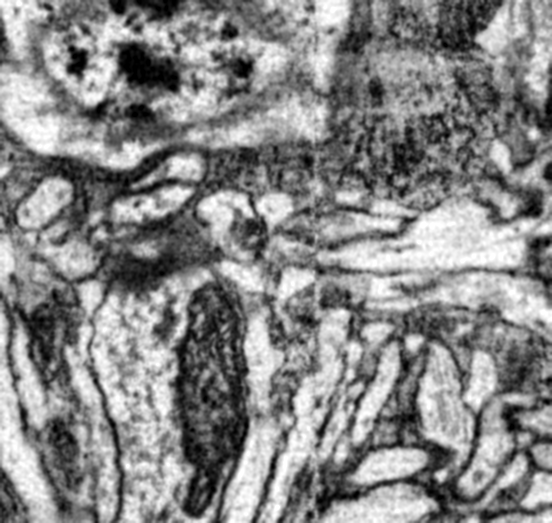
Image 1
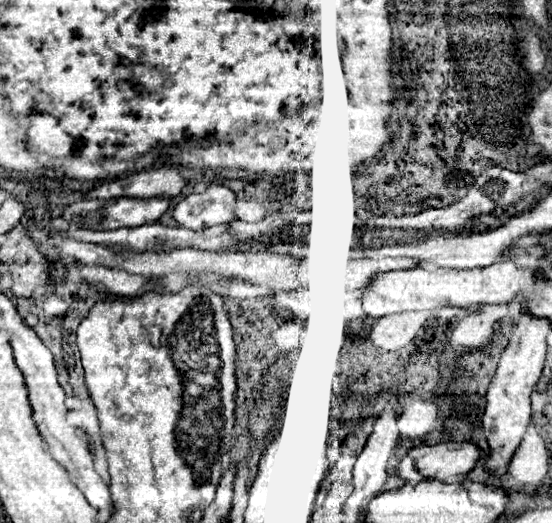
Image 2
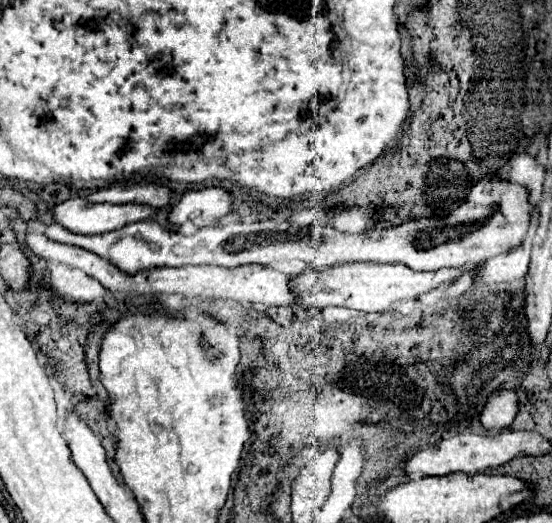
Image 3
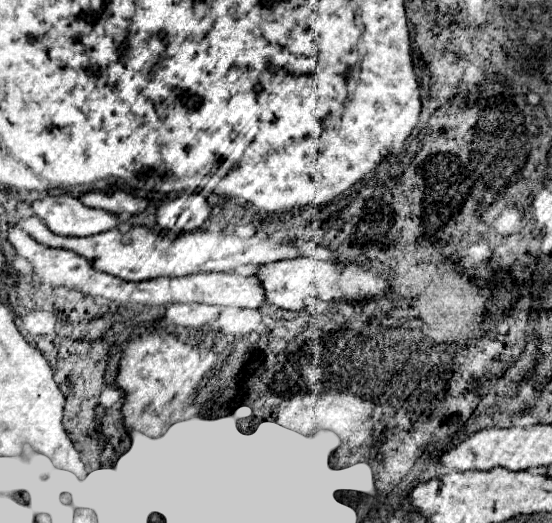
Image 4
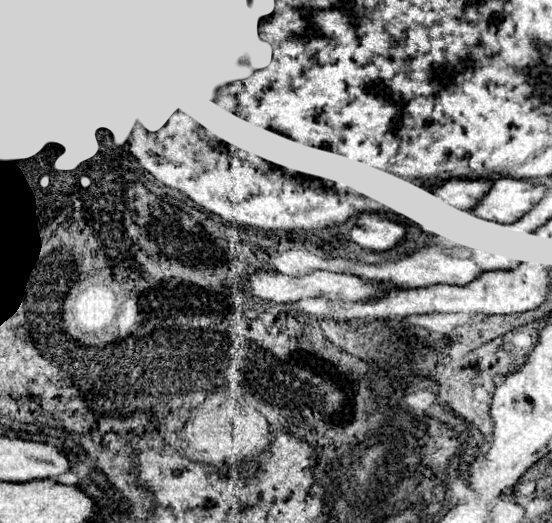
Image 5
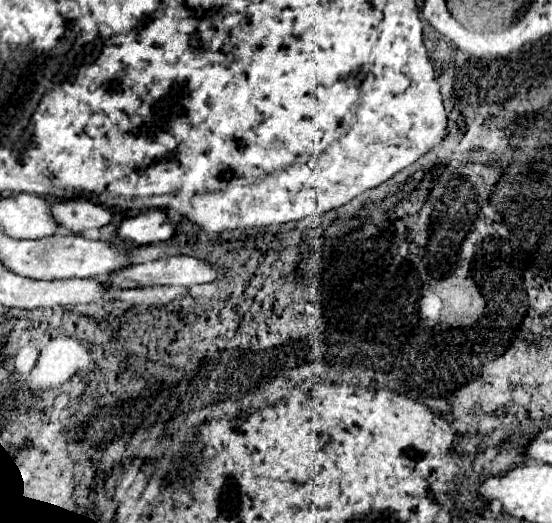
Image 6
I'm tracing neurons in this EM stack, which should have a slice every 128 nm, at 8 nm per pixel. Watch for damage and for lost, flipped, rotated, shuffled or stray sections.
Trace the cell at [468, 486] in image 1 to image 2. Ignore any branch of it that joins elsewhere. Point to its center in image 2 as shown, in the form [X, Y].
[504, 425]

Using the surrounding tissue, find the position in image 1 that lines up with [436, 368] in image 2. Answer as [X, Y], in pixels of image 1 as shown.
[425, 367]

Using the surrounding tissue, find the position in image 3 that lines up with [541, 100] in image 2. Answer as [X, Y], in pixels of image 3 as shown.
[532, 99]

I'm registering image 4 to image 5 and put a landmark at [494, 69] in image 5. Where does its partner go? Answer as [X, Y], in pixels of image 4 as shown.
[60, 78]

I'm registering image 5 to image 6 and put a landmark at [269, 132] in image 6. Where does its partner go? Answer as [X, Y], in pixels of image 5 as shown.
[286, 121]

